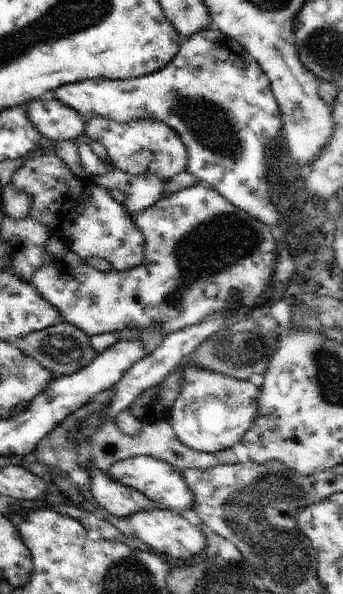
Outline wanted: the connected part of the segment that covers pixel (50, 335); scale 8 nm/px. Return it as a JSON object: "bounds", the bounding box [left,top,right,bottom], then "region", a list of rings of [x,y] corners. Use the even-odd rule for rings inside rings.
{"bounds":[17,322,96,377],"region":[[[67,322],[55,324],[41,331],[31,332],[17,343],[17,347],[30,358],[36,359],[45,369],[52,371],[55,377],[70,376],[89,365],[96,357],[90,346],[90,336],[78,327]]]}

